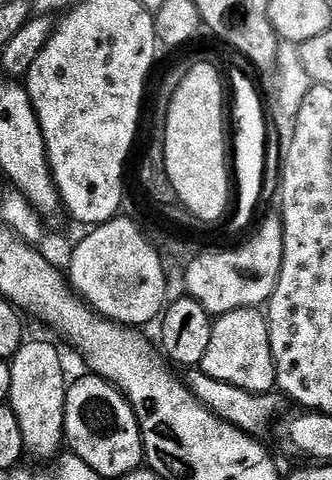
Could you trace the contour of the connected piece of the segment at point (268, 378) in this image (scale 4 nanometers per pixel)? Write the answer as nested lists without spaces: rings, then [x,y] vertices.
[[[257,308],[224,311],[213,323],[211,344],[207,344],[207,356],[203,356],[199,369],[215,380],[235,384],[258,396],[265,396],[269,389],[272,391],[277,373],[271,352],[268,317]]]

